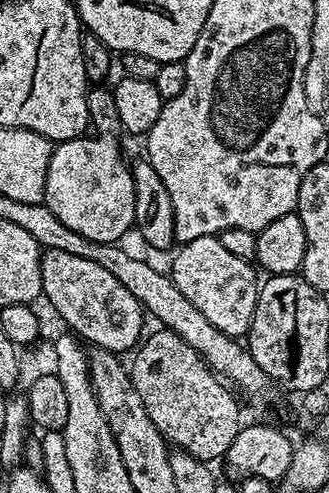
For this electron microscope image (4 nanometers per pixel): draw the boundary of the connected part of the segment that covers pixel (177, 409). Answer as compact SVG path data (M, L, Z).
M158 327L155 330L137 346L134 362L128 365L136 395L140 395L144 411L148 411L148 419L156 423L156 431L160 431L173 448L183 449L207 463L214 463L217 457L218 460L225 458L228 447L232 447L232 439L236 439L244 424L238 410L239 398L206 360L180 339L180 335L171 329Z

